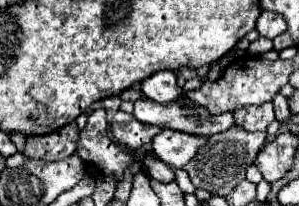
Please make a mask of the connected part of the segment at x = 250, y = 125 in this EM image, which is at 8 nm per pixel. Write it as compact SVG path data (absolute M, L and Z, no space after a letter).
M272 102L262 106L244 106L242 110L234 112L236 124L246 130L266 130L266 126L274 120L274 106Z

